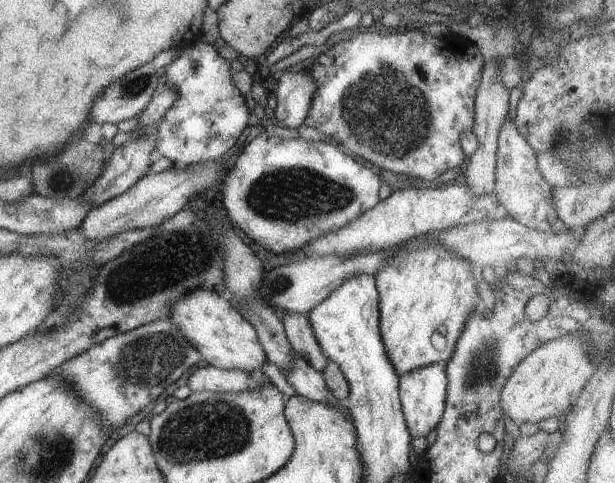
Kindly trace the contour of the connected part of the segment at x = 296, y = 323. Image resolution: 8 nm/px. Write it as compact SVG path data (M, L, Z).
M283 312L280 319L283 321L286 337L296 354L303 356L315 370L322 373L329 361L319 346L306 315Z

